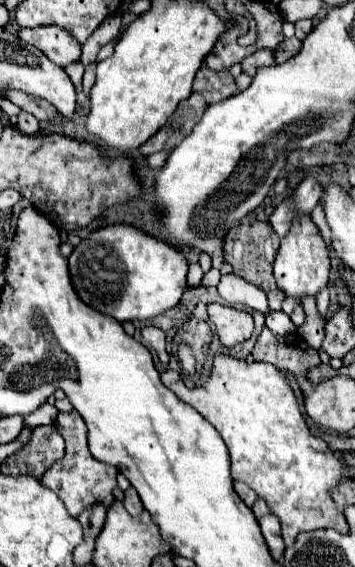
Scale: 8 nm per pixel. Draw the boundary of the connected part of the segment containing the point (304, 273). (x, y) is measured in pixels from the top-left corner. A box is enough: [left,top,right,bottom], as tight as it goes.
[274,213,330,297]

